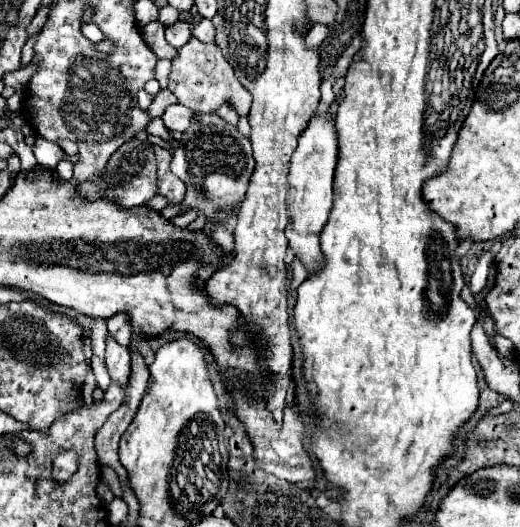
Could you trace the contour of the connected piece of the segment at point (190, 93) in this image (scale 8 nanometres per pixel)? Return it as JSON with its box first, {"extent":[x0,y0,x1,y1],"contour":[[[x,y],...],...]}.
{"extent":[168,35,250,115],"contour":[[[194,35],[184,47],[178,49],[178,55],[172,61],[168,89],[178,97],[182,105],[194,109],[196,113],[216,113],[224,103],[232,105],[240,115],[248,115],[250,111],[250,93],[236,79],[234,69],[226,61],[222,51],[216,45],[198,41]]]}

